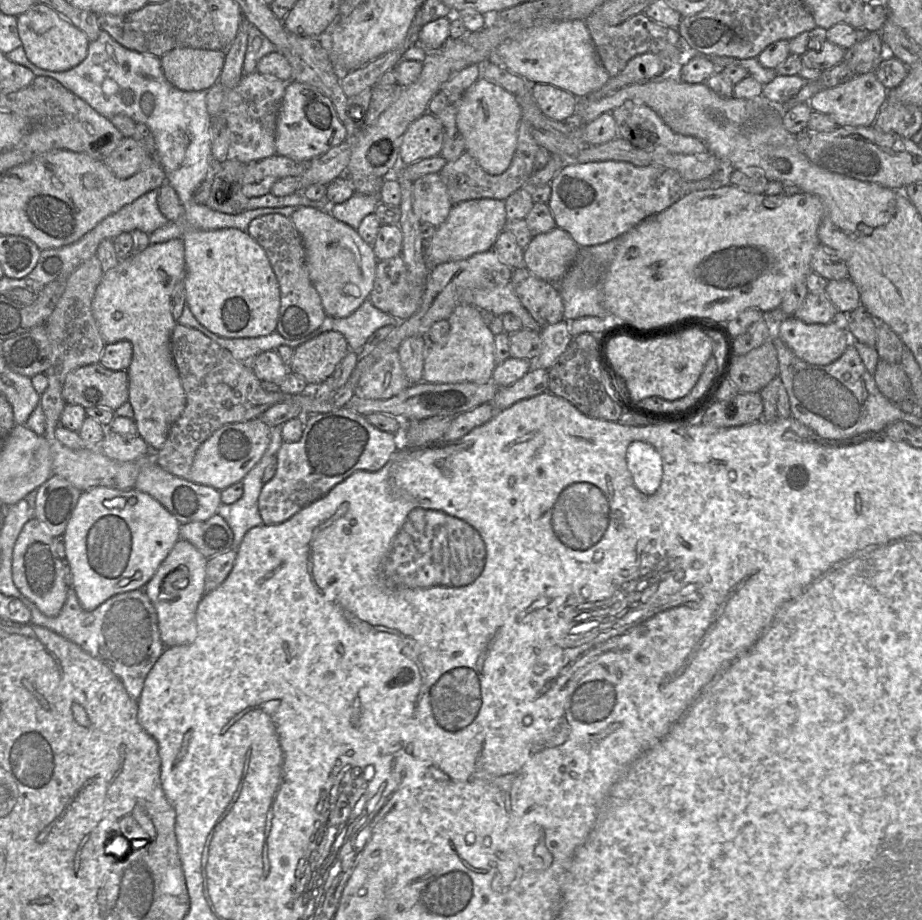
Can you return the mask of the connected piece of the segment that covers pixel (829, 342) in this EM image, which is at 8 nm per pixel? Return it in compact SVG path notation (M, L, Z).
M788 316L781 322L779 337L794 354L814 365L837 360L850 344L850 333L836 320L827 324L807 324Z

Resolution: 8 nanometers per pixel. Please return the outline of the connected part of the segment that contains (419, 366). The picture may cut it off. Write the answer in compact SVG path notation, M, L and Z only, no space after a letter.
M408 337L400 344L397 352L404 374L410 383L423 381L424 358L428 346L425 337Z

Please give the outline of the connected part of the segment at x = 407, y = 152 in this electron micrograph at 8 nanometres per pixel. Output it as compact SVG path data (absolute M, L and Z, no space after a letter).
M424 113L405 131L400 146L400 165L407 166L418 160L440 155L444 128L436 115Z

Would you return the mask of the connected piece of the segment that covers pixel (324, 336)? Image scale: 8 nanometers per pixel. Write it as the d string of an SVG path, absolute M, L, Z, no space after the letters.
M325 331L294 349L290 372L315 387L333 375L349 351L349 344L338 331Z

